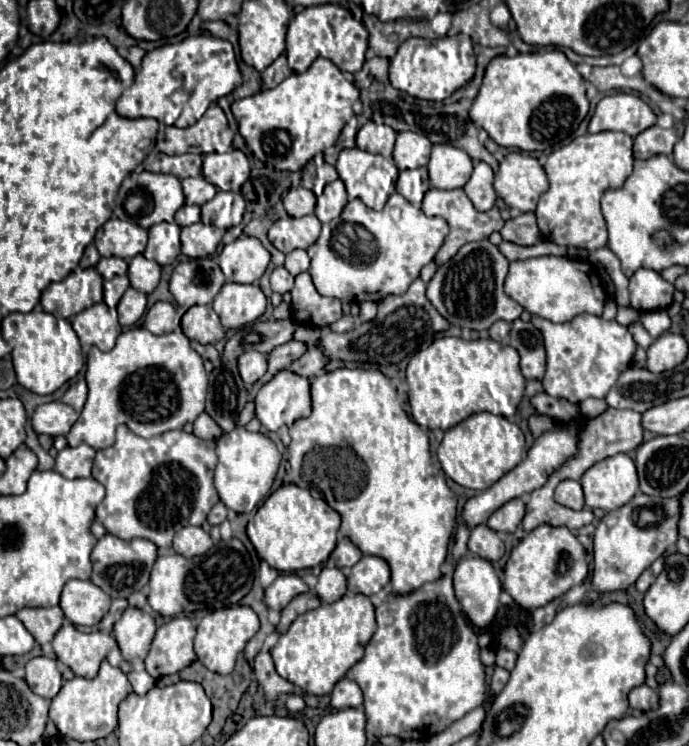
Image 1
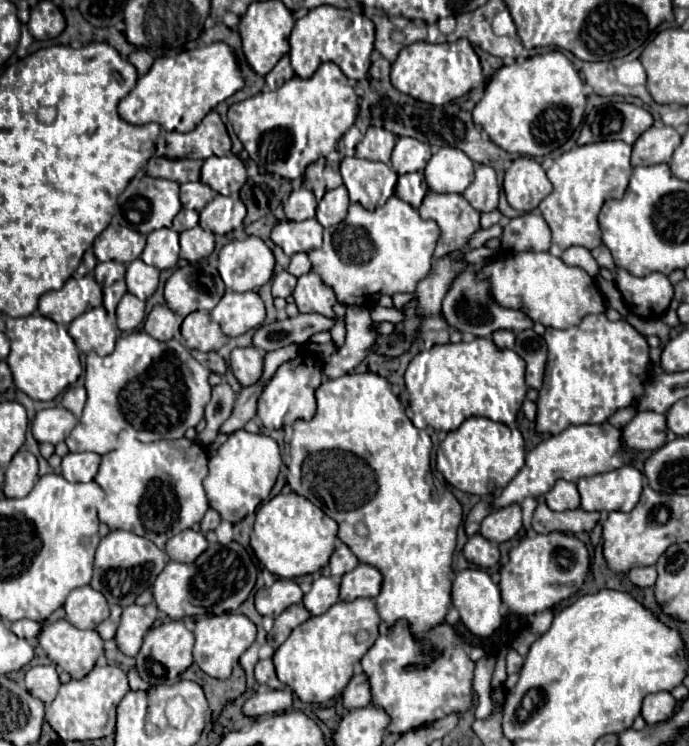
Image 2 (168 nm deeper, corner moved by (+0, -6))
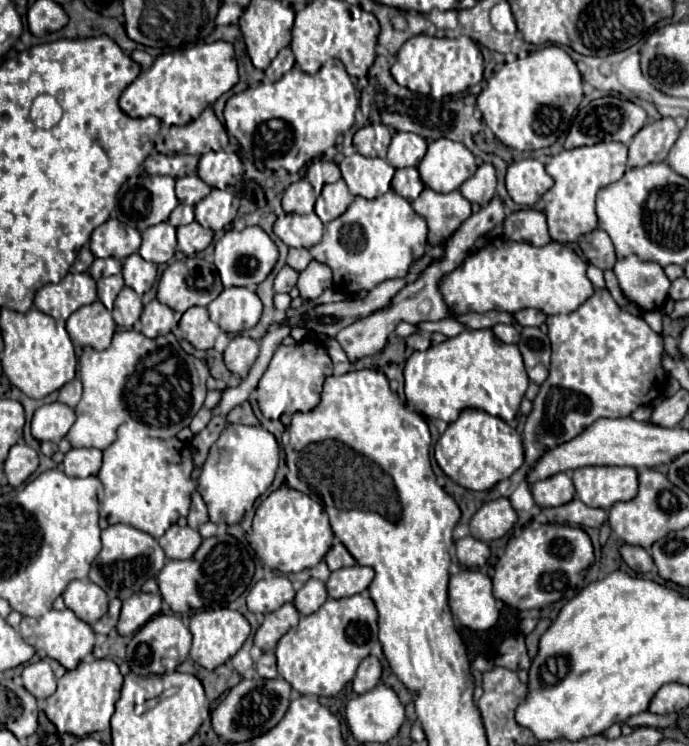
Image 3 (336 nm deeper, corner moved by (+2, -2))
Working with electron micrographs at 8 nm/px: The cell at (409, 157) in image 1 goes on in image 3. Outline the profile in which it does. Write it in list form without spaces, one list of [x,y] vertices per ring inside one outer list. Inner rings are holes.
[[[396,132],[392,136],[392,144],[388,148],[388,162],[394,168],[418,166],[426,154],[426,140],[412,132]]]

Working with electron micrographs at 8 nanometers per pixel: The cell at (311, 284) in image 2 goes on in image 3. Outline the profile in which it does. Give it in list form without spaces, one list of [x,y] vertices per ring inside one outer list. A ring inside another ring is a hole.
[[[312,260],[312,262],[300,272],[300,278],[298,278],[298,284],[296,284],[296,286],[298,286],[302,298],[314,300],[314,298],[318,298],[326,288],[332,286],[332,270],[330,270],[328,266],[324,266],[322,262]]]

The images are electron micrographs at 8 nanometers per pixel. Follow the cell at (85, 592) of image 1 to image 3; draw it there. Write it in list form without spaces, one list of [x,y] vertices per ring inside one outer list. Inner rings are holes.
[[[88,578],[70,582],[62,596],[66,608],[70,608],[80,620],[88,622],[90,626],[108,612],[108,594]]]

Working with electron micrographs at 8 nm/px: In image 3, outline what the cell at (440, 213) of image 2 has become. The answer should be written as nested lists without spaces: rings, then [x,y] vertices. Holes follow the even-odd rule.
[[[424,188],[424,194],[412,202],[416,214],[420,214],[428,224],[428,242],[438,244],[448,238],[460,224],[470,216],[470,202],[460,194],[460,190],[438,194],[430,188]]]

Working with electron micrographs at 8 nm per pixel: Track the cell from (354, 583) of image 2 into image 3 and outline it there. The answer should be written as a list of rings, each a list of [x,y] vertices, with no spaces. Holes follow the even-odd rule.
[[[350,566],[334,570],[326,582],[326,590],[330,598],[344,598],[364,592],[374,578],[374,570],[366,566]]]

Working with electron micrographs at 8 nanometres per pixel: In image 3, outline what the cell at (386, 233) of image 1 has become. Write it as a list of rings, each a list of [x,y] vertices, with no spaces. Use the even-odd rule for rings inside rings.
[[[392,190],[380,198],[366,200],[356,196],[348,210],[324,226],[324,238],[310,248],[314,260],[328,264],[334,272],[334,288],[342,294],[372,290],[384,280],[402,278],[410,264],[420,258],[428,246],[428,226],[412,210],[410,202]]]

